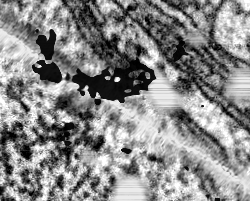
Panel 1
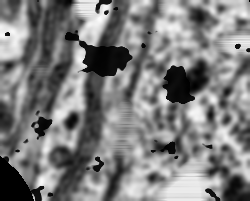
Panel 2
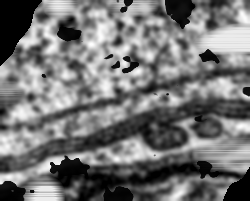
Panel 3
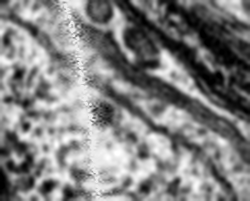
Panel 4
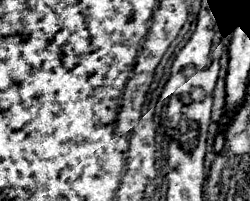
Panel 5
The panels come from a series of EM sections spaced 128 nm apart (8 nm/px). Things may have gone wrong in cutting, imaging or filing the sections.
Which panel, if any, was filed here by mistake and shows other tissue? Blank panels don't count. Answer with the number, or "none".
none

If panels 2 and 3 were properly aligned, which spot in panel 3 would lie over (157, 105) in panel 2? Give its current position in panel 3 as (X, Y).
(112, 74)

